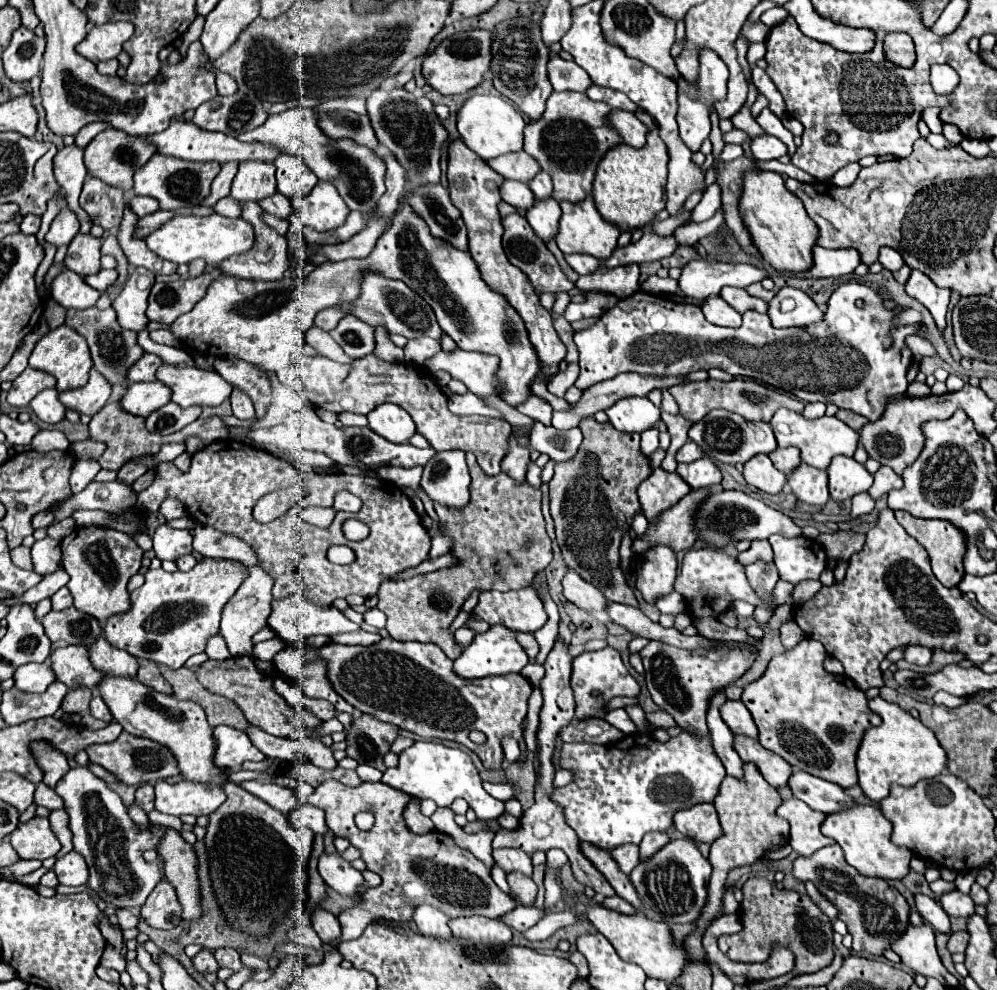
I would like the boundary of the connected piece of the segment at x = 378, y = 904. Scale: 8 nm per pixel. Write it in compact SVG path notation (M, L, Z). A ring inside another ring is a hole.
M327 780L319 788L315 788L307 802L325 812L327 826L335 832L335 836L349 838L351 846L361 852L367 868L377 872L383 880L383 884L365 892L365 902L357 904L351 910L345 910L339 916L343 940L359 938L365 926L373 922L373 918L411 922L415 908L421 904L435 906L449 918L475 914L485 918L499 918L499 914L505 914L513 908L515 902L509 894L497 888L489 870L481 866L481 860L473 858L473 854L469 854L467 850L461 850L447 834L437 832L437 838L435 832L417 836L405 826L403 811L409 798L404 792L383 782L363 782L357 788L349 788L337 780ZM363 810L369 810L375 816L371 830L359 830L353 820L355 814Z

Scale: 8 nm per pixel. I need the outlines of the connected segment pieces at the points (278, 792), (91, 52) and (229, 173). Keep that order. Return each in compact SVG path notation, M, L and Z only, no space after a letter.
M251 780L251 782L241 782L241 786L251 792L253 796L261 798L263 802L267 802L269 806L273 806L275 810L279 810L283 816L291 816L293 810L297 810L301 806L301 798L295 794L295 790L291 788L283 788L277 784L269 784L269 782L261 782L261 780Z
M109 22L101 26L93 26L81 44L77 44L77 52L91 62L117 58L123 50L123 44L133 36L133 24L129 22Z
M233 164L222 166L219 176L216 176L215 182L211 184L211 194L209 194L209 198L205 198L205 200L201 202L201 206L215 206L217 200L227 197L230 194L231 184L234 177Z

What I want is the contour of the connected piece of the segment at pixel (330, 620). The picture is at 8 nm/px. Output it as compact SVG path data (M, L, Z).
M291 596L291 598L285 598L285 600L273 600L273 612L269 616L269 626L275 630L275 634L281 640L287 640L289 644L299 644L303 638L315 636L315 634L333 636L333 634L359 632L361 630L359 624L351 622L349 618L345 618L345 614L339 612L335 606L317 608L307 598L301 598L301 596Z

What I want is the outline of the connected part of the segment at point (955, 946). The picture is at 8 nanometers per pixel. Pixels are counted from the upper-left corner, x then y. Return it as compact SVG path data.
M959 930L959 932L953 932L951 934L951 954L965 952L967 950L967 944L969 944L967 930Z

